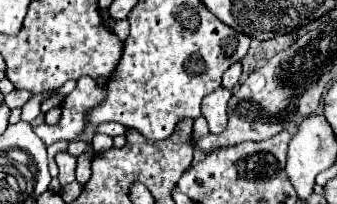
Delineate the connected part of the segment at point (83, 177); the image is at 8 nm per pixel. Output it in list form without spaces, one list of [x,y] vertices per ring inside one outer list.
[[[92,152],[90,154],[82,154],[78,156],[78,168],[76,168],[76,182],[78,184],[88,184],[90,180],[90,160],[92,160]]]

